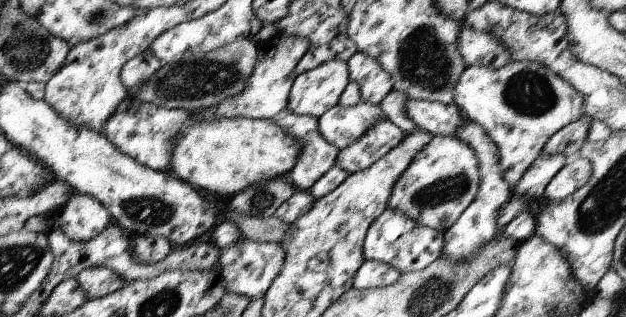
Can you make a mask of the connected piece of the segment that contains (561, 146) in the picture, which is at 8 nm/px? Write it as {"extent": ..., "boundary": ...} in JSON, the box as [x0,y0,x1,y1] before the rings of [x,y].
{"extent":[542,116,592,160],"boundary":[[[582,116],[575,122],[569,123],[560,129],[546,142],[542,153],[544,154],[564,154],[569,160],[579,156],[579,149],[587,139],[587,133],[592,118]]]}

